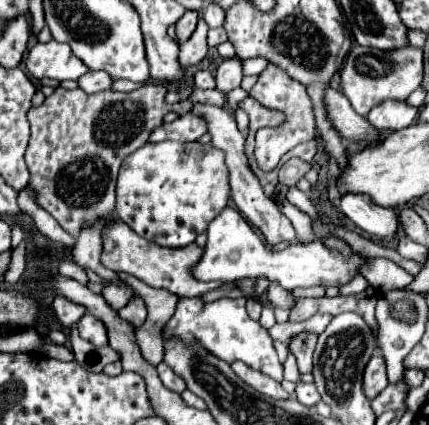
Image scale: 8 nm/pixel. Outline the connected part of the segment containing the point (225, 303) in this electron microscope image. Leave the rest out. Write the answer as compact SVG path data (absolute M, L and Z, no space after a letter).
M180 298L174 316L164 326L166 336L182 336L184 342L192 344L198 340L206 350L214 356L232 364L234 360L242 360L254 370L282 382L282 362L272 346L272 338L268 332L248 316L246 298L218 298L214 302L202 302L198 298Z

